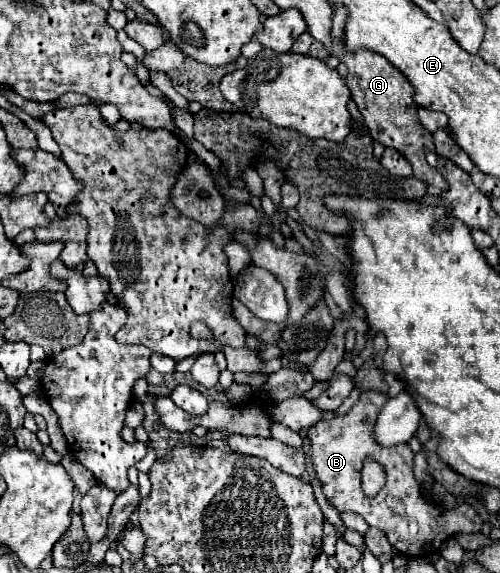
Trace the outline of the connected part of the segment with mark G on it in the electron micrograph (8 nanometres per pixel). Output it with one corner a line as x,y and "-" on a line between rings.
355,50
349,52
349,62
345,62
349,68
347,84
353,94
353,102
361,110
365,124
369,126
369,134
373,140
379,140
383,146
391,146
399,150
413,166
413,176
427,182
429,186
437,186
447,190
447,180
427,164
425,160
426,149
435,150
431,133
427,131
419,118
417,118
417,104
413,102
413,88
409,80
391,66
389,60
385,60
381,54
373,50

